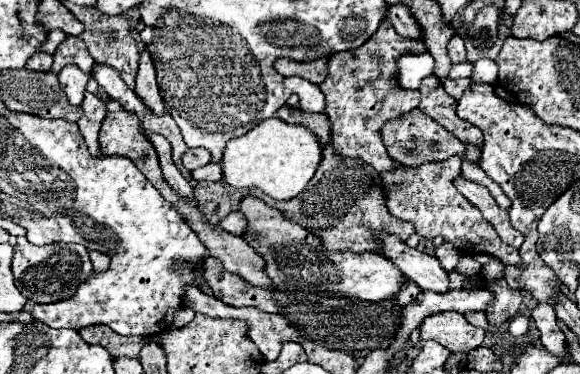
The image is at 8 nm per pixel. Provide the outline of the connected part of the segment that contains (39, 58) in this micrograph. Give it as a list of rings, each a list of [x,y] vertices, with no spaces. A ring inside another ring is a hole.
[[[42,51],[34,53],[34,57],[26,61],[26,69],[30,71],[50,71],[50,67],[52,67],[52,55],[42,53]]]

